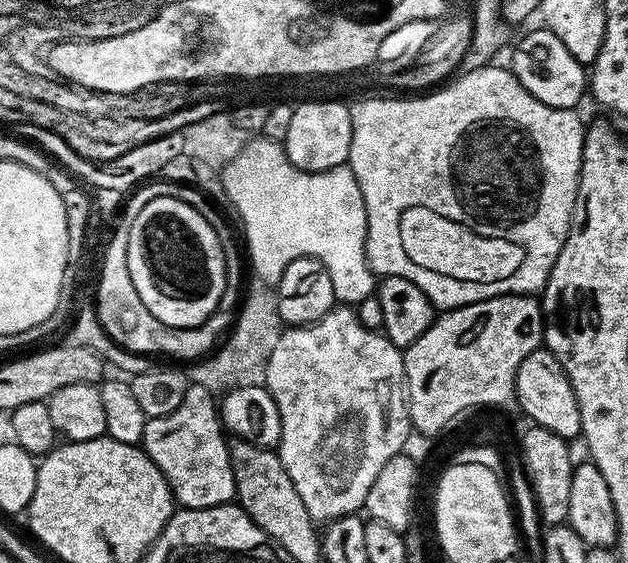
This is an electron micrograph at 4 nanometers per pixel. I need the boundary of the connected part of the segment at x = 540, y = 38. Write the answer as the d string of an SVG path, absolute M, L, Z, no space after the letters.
M538 26L518 42L513 52L511 71L532 96L552 108L576 109L581 95L587 92L586 65L579 63L571 50L567 50L567 46L563 46L563 42L559 42L559 38L544 26Z

